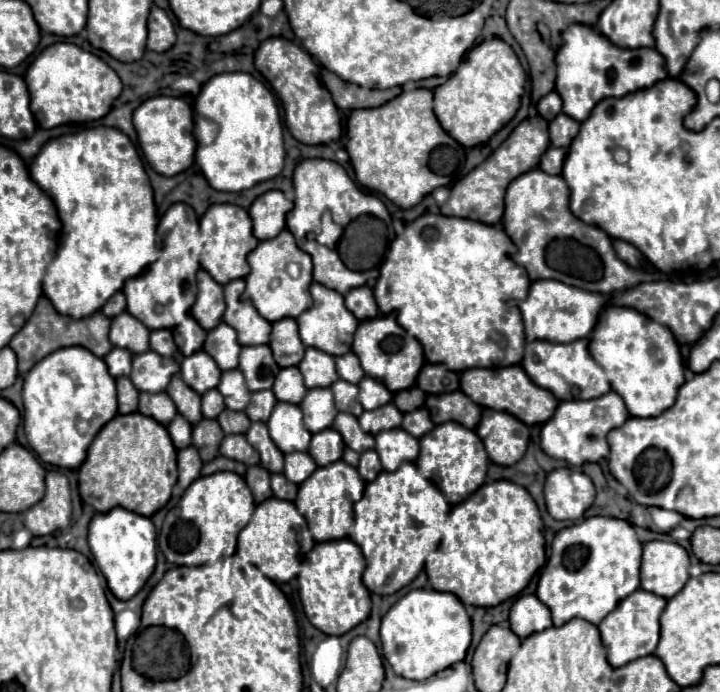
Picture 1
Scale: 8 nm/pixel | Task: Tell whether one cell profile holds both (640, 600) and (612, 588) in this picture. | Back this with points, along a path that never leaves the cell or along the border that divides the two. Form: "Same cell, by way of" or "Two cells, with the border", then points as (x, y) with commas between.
Two cells, with the border (598, 626), (625, 597), (629, 597), (629, 595), (632, 595), (640, 588)

